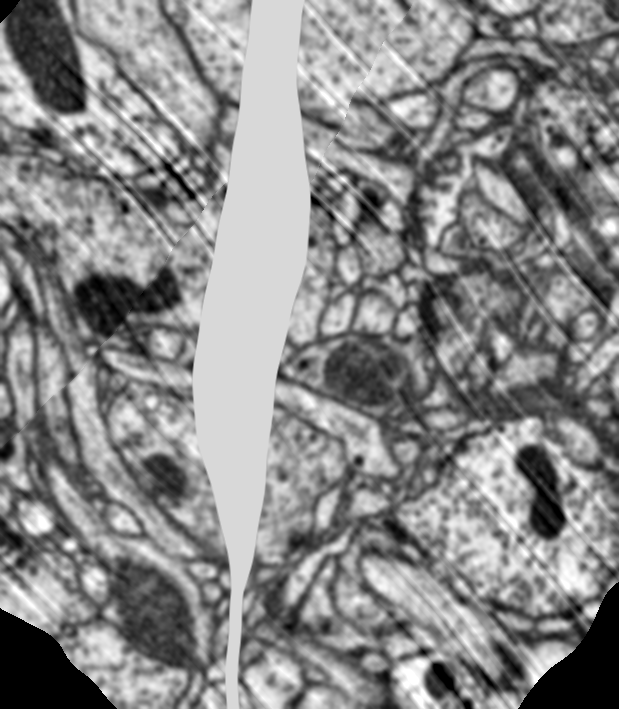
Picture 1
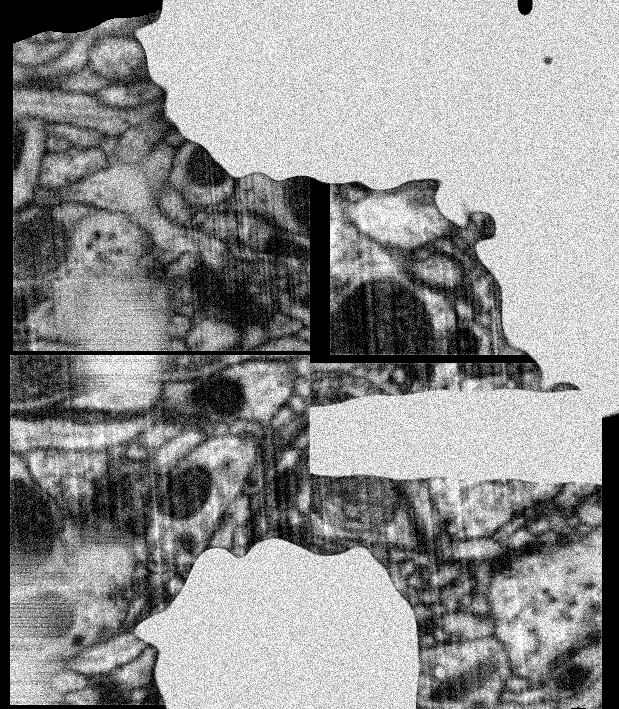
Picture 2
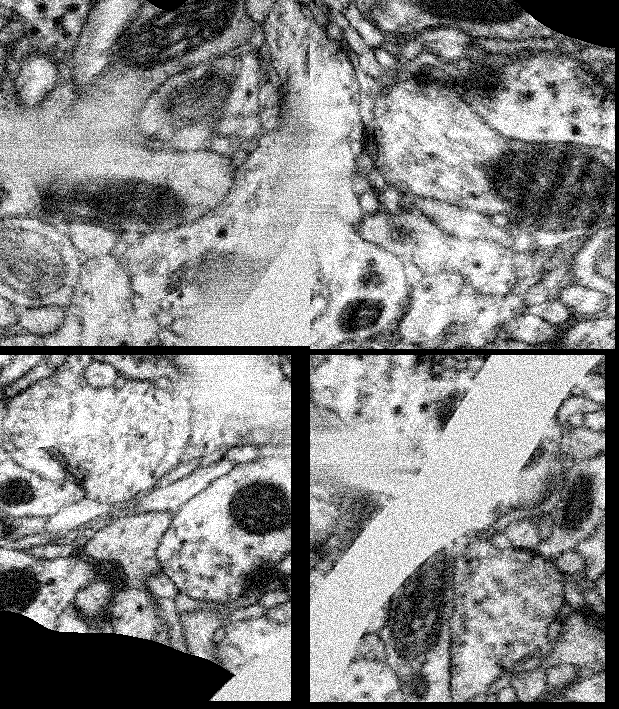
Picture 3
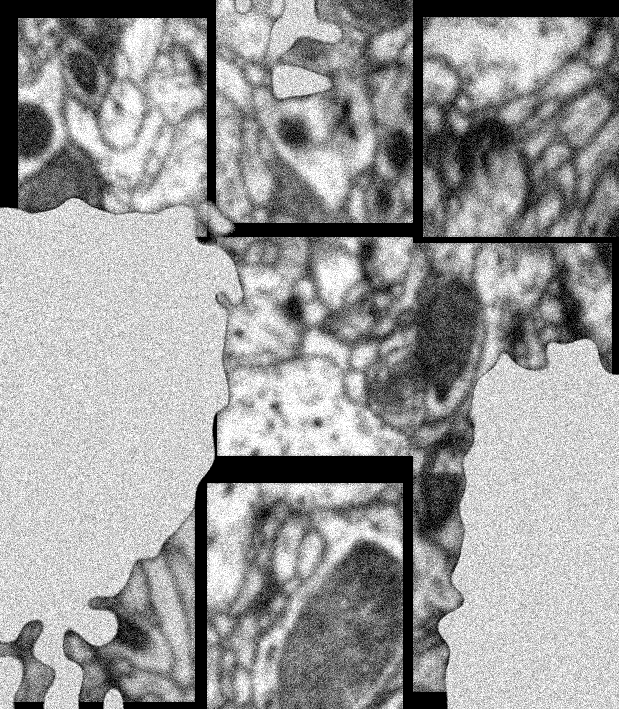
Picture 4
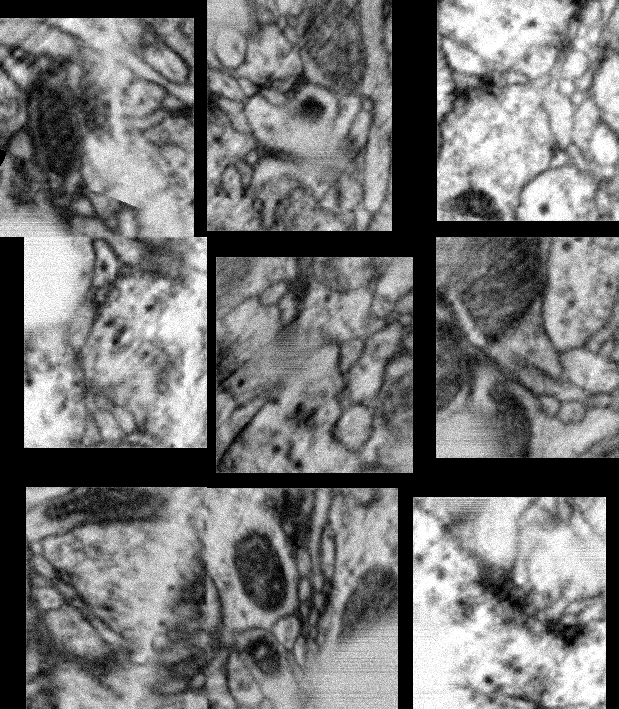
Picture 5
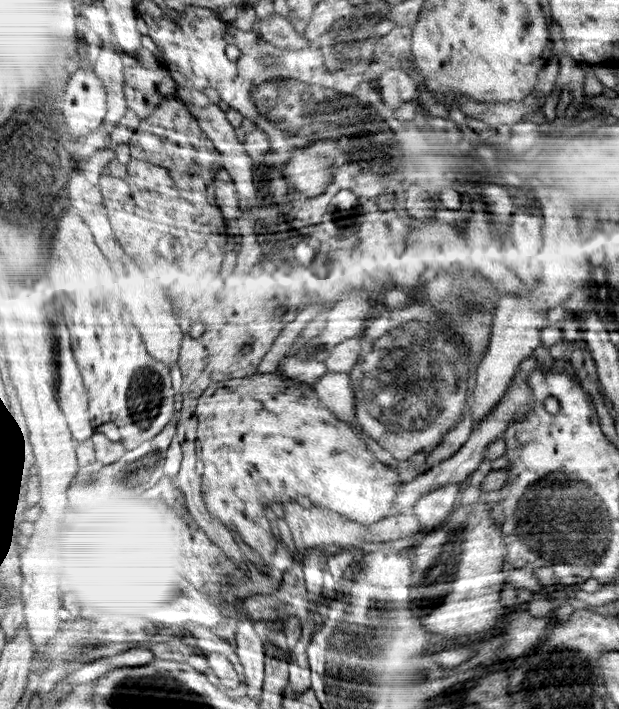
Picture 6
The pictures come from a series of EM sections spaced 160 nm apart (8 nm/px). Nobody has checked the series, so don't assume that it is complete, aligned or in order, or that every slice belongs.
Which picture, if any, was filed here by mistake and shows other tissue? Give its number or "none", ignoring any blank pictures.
1

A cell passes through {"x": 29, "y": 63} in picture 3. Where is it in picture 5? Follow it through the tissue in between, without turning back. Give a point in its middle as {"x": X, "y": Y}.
{"x": 599, "y": 377}

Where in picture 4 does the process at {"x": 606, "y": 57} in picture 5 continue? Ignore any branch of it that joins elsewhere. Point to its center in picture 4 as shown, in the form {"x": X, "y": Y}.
{"x": 606, "y": 273}

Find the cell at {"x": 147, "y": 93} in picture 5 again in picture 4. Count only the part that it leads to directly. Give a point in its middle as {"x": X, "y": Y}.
{"x": 124, "y": 168}

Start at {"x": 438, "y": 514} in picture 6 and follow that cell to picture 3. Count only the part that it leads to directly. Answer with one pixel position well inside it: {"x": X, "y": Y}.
{"x": 93, "y": 239}

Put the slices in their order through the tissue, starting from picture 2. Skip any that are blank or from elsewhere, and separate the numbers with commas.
2, 6, 4, 3, 5

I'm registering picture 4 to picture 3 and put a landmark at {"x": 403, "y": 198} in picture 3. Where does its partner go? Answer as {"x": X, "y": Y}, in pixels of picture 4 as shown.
{"x": 440, "y": 189}

